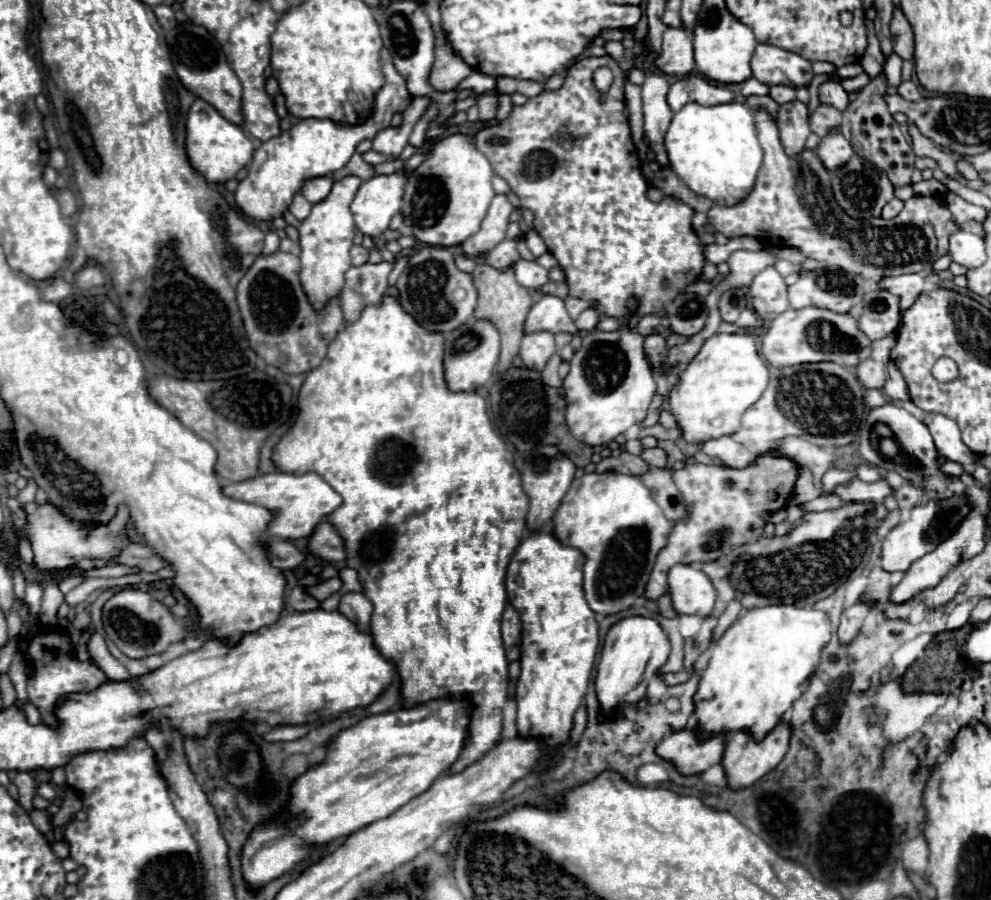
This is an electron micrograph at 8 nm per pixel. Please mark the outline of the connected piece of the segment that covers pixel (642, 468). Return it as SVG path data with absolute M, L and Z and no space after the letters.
M625 450L619 456L603 458L597 464L597 472L619 472L619 474L641 476L647 470L649 470L649 464L647 462L643 462L639 456L633 456L633 454L625 452Z

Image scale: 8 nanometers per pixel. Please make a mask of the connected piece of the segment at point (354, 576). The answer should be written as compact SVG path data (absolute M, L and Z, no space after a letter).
M345 568L345 570L341 570L341 572L339 572L339 576L341 576L341 580L345 582L339 594L349 592L349 590L351 590L351 592L363 592L363 582L359 580L359 574L357 574L355 570Z

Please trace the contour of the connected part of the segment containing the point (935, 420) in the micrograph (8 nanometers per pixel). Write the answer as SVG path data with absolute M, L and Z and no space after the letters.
M905 400L901 402L901 406L905 410L909 410L915 418L919 418L931 432L933 436L933 442L935 442L935 448L941 456L945 456L947 460L953 460L953 462L959 462L963 466L971 466L975 464L975 456L973 452L963 444L961 440L961 432L959 432L959 426L955 420L943 416L943 414L931 414L931 412L923 412L919 410L911 400Z

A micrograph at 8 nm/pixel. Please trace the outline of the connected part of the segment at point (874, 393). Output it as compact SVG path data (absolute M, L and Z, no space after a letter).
M865 390L865 404L869 408L877 408L877 406L883 406L887 402L887 398L883 396L881 390Z

